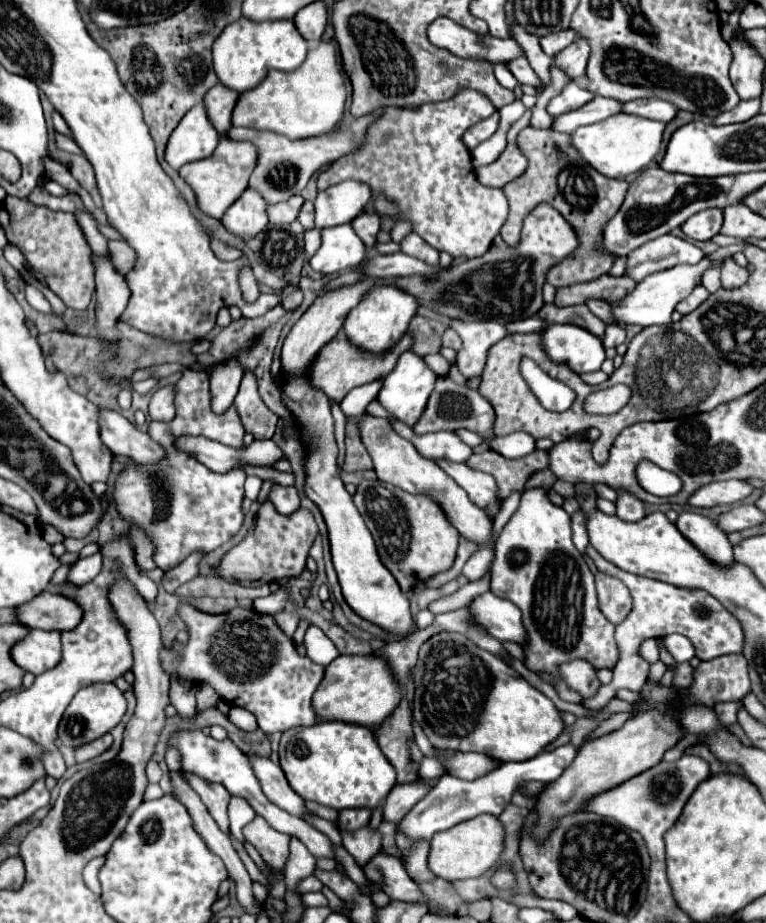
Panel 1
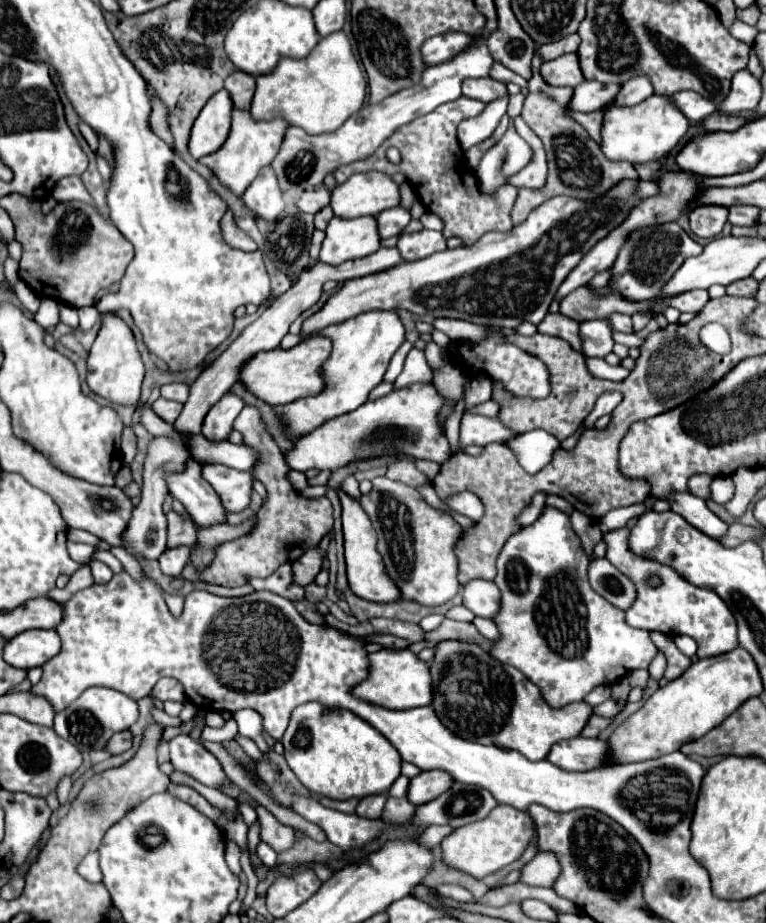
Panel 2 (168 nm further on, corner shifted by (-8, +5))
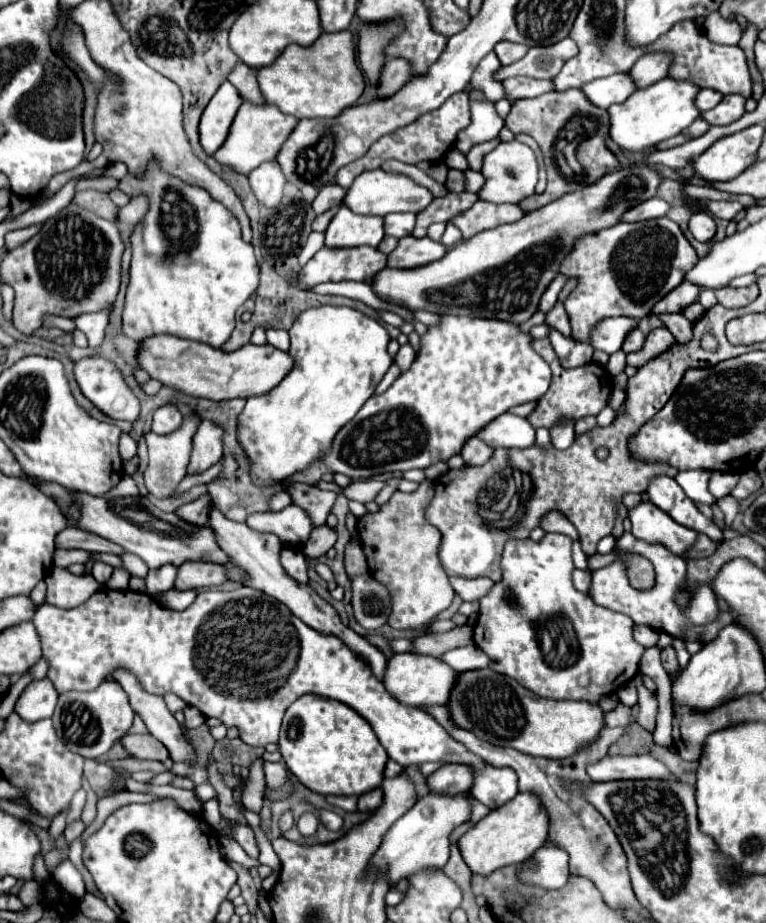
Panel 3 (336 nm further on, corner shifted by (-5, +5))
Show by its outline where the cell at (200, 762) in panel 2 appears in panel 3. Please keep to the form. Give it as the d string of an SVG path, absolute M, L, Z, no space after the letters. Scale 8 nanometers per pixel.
M118 668L112 672L112 678L124 688L124 692L128 694L130 698L130 706L134 708L134 712L144 720L148 732L160 740L168 752L170 752L170 758L176 762L176 760L186 760L186 762L192 762L196 756L194 756L194 750L192 746L186 742L184 734L182 734L182 726L176 722L176 718L172 716L172 712L166 708L164 700L160 696L154 696L154 694L148 694L138 678L124 670L124 668Z

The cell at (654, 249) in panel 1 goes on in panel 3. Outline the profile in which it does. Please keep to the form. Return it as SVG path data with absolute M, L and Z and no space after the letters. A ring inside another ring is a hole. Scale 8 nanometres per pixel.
M668 216L636 224L616 224L596 234L584 234L574 242L572 250L560 264L560 274L578 280L578 286L564 300L572 326L572 338L576 342L590 344L592 330L604 318L648 316L652 306L674 290L674 286L678 286L696 266L696 262L698 256L694 248L684 238L680 226ZM622 226L628 230L628 236L618 236Z

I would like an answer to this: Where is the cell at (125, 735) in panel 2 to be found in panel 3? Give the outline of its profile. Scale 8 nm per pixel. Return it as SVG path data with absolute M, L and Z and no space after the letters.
M126 734L120 742L136 758L148 758L148 760L164 762L170 756L166 746L150 734Z

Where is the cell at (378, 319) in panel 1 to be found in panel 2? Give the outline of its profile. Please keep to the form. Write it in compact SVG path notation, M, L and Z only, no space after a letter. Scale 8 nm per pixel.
M397 310L363 312L337 326L331 326L329 330L331 330L329 334L319 332L321 336L327 336L333 340L333 354L323 366L327 388L315 398L301 398L291 404L277 406L293 438L299 438L311 432L313 428L321 426L329 418L335 418L335 416L341 416L341 414L347 414L359 408L367 400L369 392L383 380L383 374L387 370L391 356L405 342L405 328L403 328L403 322Z

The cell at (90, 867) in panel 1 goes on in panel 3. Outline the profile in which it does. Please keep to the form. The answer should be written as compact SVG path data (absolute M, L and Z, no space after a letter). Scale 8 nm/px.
M64 860L62 864L58 864L52 872L52 878L62 886L64 892L68 892L74 900L82 900L82 896L86 894L84 890L84 880L80 876L80 872L74 868L74 864L70 860Z

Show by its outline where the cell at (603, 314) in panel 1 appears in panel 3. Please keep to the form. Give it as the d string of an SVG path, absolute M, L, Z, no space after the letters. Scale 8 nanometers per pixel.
M632 330L632 332L628 334L628 338L626 338L622 350L624 350L626 354L630 354L630 352L638 352L638 350L644 346L644 340L646 340L646 336L644 336L640 330Z

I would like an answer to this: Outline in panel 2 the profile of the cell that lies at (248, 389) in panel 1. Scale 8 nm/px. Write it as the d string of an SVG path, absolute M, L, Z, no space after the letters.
M245 406L241 410L241 414L235 420L235 430L239 430L243 434L243 442L247 446L253 446L261 452L261 460L259 460L257 468L253 470L253 476L265 484L267 498L265 498L261 510L255 514L253 530L241 538L221 544L215 552L213 564L209 568L205 568L203 572L195 572L193 566L187 564L181 574L187 580L203 580L209 584L219 584L219 586L243 586L249 582L249 578L267 578L281 564L293 562L301 550L315 548L321 542L321 538L327 536L333 528L331 502L325 496L313 498L313 500L301 498L287 482L285 474L289 472L289 466L285 466L279 446L267 432L261 412L255 406Z

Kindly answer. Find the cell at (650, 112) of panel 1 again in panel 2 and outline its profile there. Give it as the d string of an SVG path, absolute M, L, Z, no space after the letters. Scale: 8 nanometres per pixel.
M677 92L669 98L691 122L699 122L715 112L715 106L711 102L705 102L705 98L701 98L697 92Z

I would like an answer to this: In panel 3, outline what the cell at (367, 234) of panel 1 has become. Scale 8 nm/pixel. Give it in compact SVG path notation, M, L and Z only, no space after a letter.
M390 214L384 218L384 226L386 226L386 236L394 236L394 238L404 238L410 236L414 230L414 214Z

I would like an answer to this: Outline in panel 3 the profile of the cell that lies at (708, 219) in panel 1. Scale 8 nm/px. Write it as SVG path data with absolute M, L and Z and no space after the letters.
M696 212L690 218L690 232L698 242L710 242L716 234L716 222L710 214L706 212Z

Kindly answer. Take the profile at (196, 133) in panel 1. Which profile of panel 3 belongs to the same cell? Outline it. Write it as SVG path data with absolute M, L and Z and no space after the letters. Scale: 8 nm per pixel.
M224 82L212 96L200 120L200 144L208 154L214 154L224 144L240 104L242 96L230 82Z

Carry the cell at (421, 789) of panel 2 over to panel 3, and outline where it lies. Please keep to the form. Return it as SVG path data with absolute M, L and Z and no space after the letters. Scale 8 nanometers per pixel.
M446 764L428 776L428 786L438 794L458 794L462 790L470 790L474 784L474 770L466 764Z

